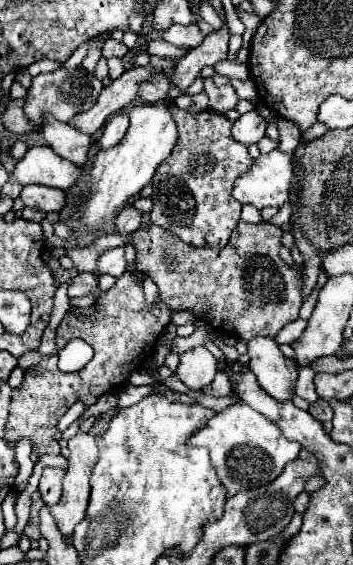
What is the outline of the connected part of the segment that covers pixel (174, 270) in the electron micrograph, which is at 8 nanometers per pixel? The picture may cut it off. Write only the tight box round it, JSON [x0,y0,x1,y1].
[132,222,302,342]

